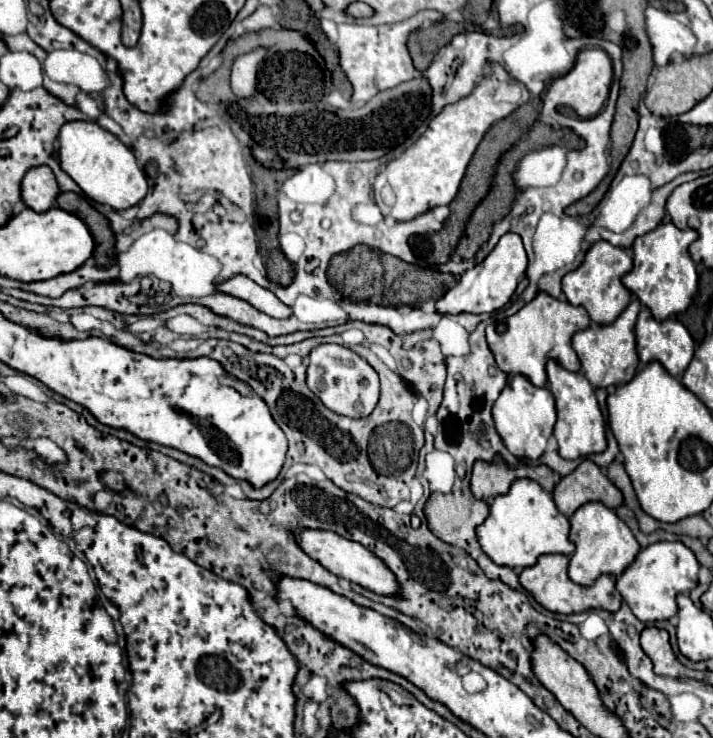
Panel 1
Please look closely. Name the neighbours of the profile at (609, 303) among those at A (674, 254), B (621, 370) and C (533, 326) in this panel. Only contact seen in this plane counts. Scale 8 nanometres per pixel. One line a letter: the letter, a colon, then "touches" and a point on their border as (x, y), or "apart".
A: touches (626, 273)
B: touches (615, 318)
C: touches (579, 306)

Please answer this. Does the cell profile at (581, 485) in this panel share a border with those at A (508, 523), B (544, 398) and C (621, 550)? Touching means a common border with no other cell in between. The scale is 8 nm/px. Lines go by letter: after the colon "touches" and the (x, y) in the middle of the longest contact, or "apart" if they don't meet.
A: touches (558, 507)
B: apart
C: touches (592, 501)

